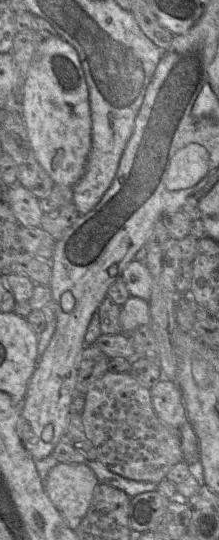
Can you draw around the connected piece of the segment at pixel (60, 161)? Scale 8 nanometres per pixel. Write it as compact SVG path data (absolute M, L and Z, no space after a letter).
M59 36L45 38L30 66L21 114L39 164L54 184L73 187L83 176L92 144L92 120L85 74L75 48Z

